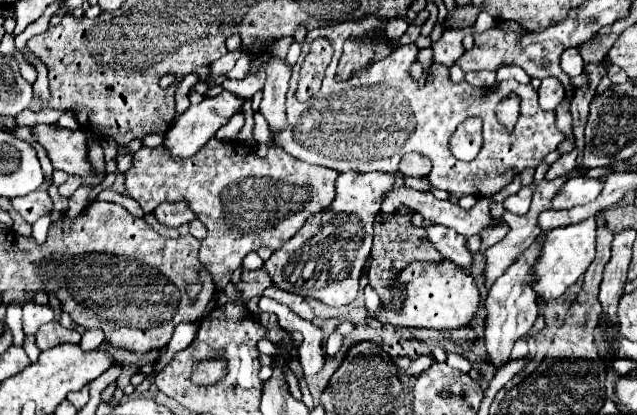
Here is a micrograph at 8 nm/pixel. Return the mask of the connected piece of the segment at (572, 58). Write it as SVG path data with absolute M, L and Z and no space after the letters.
M567 49L567 51L563 51L563 55L561 55L561 69L563 69L569 77L581 75L583 65L585 65L585 63L583 63L583 59L581 59L579 49Z

